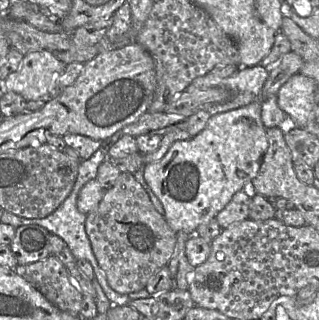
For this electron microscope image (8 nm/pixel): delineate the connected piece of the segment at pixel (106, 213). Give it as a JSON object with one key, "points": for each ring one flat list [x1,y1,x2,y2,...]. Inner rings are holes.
{"points":[[121,172,114,185,105,190,98,206,86,215,85,231,93,254,116,292,129,294,145,289,148,280,168,264,176,244,176,232,156,211,132,173]]}

